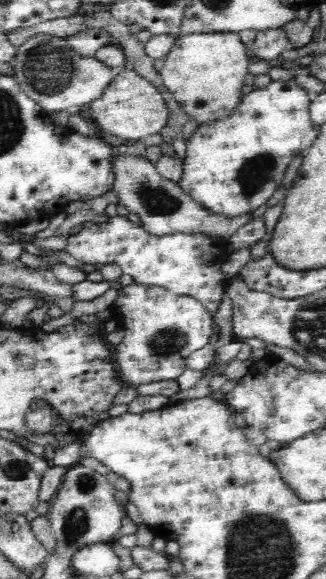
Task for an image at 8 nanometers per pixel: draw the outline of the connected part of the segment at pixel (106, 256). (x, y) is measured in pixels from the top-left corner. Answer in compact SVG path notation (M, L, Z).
M107 216L103 223L94 223L76 234L71 234L67 238L63 251L83 264L117 263L122 267L122 273L130 275L134 282L164 287L169 293L192 297L212 315L219 309L219 305L225 298L224 291L231 278L223 272L223 263L232 254L227 240L218 239L216 235L205 230L151 237L137 223L131 222L125 216Z

